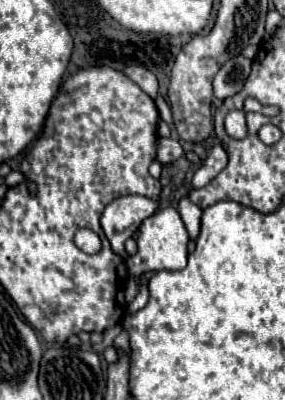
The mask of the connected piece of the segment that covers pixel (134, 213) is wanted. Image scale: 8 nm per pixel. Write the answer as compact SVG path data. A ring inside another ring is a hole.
M120 196L112 200L100 214L100 226L110 240L112 252L126 258L124 242L140 228L140 224L152 216L158 208L156 200L144 196Z

